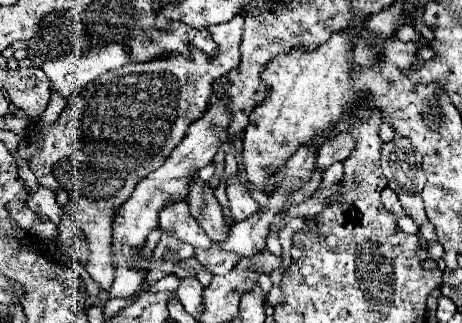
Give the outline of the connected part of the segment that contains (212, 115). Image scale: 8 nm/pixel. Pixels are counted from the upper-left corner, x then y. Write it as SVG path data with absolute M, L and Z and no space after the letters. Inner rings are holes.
M227 96L217 100L215 104L209 106L203 118L199 118L195 124L191 124L187 136L183 142L171 152L171 156L165 160L161 168L151 172L151 176L145 176L131 198L121 206L119 210L119 224L113 228L113 268L115 268L115 282L109 290L109 298L131 298L139 294L141 282L145 280L145 272L149 272L149 264L143 264L143 248L147 242L147 236L153 228L157 228L157 216L159 212L169 204L179 200L179 196L189 194L189 184L193 180L193 174L199 172L203 166L207 166L213 156L217 154L219 144L227 142L227 124L231 120L231 114L227 110L229 102Z

